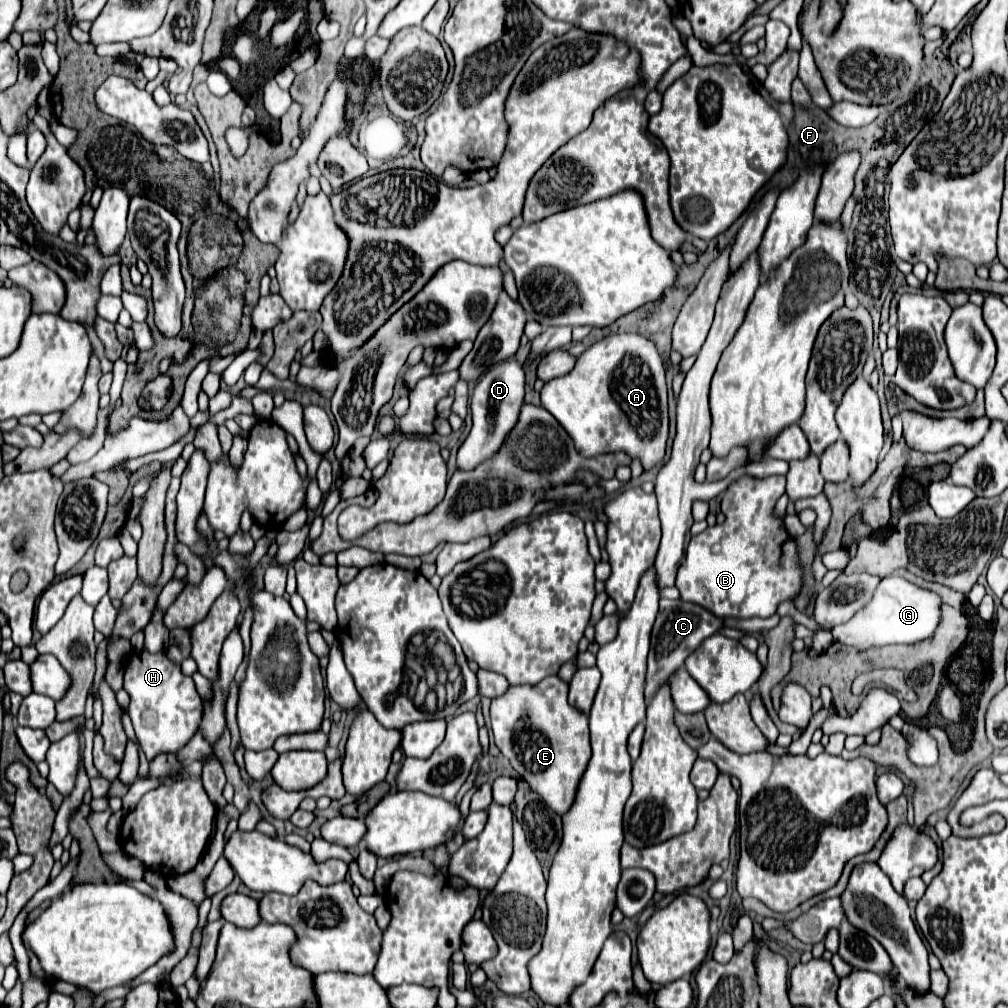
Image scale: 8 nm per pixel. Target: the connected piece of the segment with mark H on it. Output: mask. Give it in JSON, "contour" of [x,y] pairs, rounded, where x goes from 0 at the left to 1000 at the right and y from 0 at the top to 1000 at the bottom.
{"contour":[[[142,641],[140,647],[134,647],[130,653],[126,653],[122,685],[130,692],[126,708],[132,714],[134,730],[146,754],[150,754],[158,746],[176,746],[197,724],[201,694],[193,685],[191,673],[184,671],[180,667],[180,661],[166,653],[164,645],[150,649]]]}

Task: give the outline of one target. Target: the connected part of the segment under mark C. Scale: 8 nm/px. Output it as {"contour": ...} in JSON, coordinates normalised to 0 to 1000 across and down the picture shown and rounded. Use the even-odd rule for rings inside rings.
{"contour":[[[656,593],[656,603],[648,621],[646,629],[646,647],[644,647],[644,663],[642,663],[642,677],[640,677],[640,694],[644,696],[646,690],[654,685],[656,677],[672,663],[678,661],[680,651],[684,651],[695,635],[713,627],[715,615],[701,607],[691,599],[684,599],[678,595],[662,595]]]}

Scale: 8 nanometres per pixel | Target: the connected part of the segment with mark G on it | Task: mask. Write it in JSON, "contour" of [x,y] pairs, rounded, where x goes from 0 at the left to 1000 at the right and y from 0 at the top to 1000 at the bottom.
{"contour":[[[894,571],[876,573],[866,587],[866,593],[838,619],[828,621],[826,633],[838,641],[846,641],[850,647],[874,643],[882,639],[908,639],[922,633],[932,621],[934,593],[928,587],[916,585]]]}

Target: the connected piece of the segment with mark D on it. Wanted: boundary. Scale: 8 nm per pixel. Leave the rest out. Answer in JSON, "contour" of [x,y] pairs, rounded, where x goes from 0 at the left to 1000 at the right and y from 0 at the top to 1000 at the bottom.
{"contour":[[[503,357],[495,359],[493,363],[485,365],[475,379],[467,387],[467,411],[469,411],[469,425],[463,433],[463,437],[457,440],[453,448],[453,464],[467,466],[469,462],[477,460],[479,456],[487,454],[495,442],[499,440],[503,429],[511,423],[517,401],[519,401],[519,387],[521,383],[521,371],[519,363],[513,357]]]}

